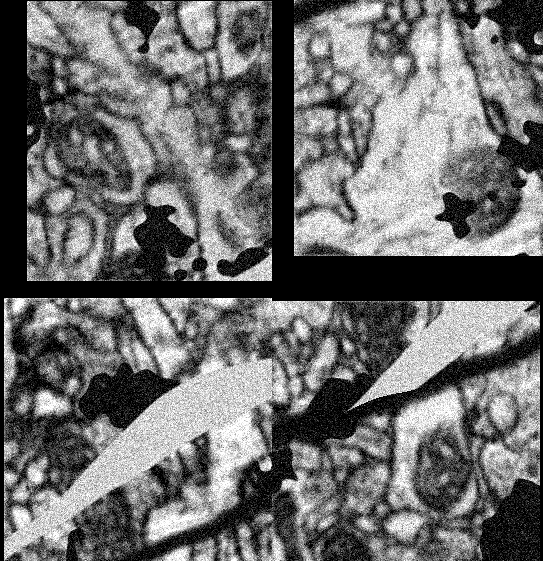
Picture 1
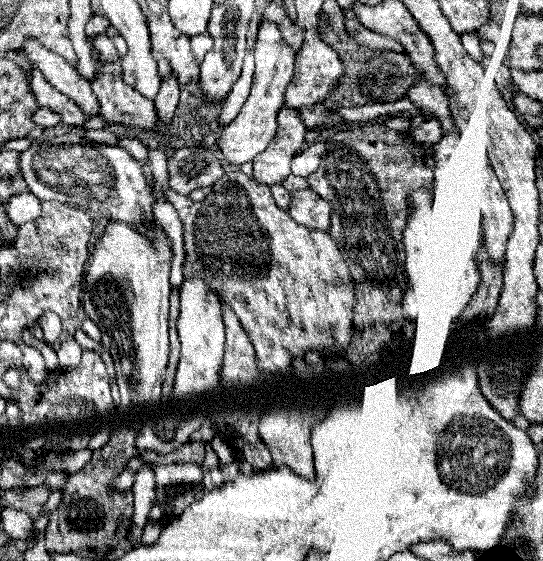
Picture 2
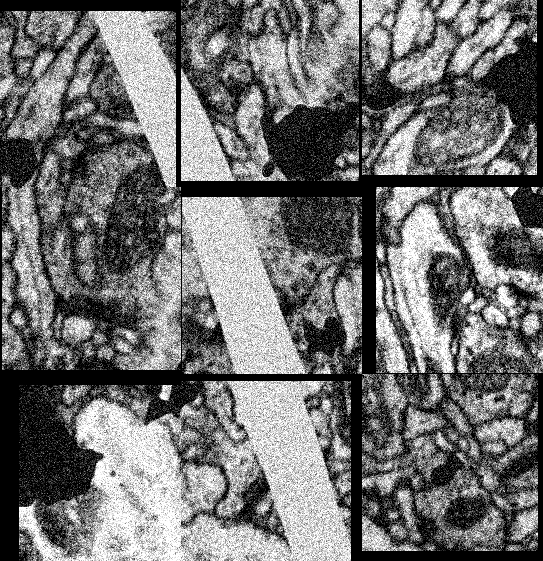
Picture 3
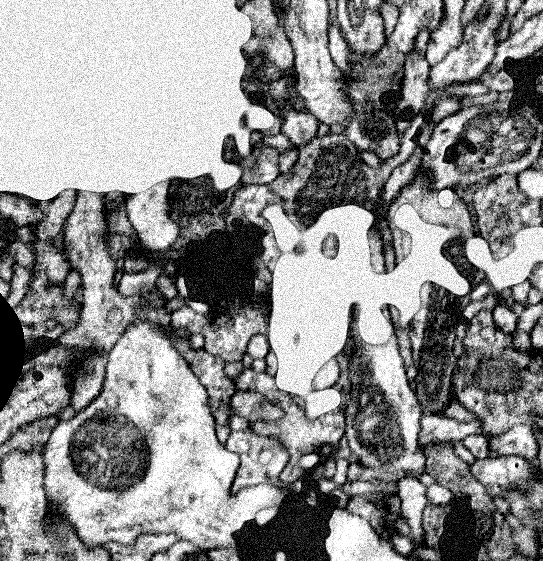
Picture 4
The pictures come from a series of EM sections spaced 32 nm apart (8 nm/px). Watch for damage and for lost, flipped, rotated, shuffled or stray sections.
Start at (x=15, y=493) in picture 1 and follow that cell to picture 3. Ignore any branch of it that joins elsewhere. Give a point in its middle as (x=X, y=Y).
(x=240, y=169)

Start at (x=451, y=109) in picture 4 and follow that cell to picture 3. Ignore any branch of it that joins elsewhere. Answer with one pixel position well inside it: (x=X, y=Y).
(x=394, y=120)

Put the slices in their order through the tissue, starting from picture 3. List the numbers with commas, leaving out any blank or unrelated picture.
3, 2, 4, 1

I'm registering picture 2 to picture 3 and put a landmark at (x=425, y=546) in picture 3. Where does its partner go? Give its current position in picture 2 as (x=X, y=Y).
(x=124, y=548)

